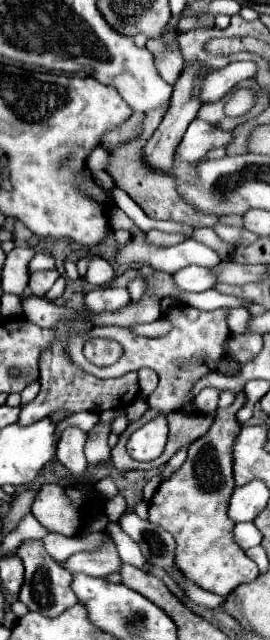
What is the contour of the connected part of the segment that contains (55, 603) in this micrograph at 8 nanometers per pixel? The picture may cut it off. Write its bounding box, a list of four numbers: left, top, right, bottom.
[18,540,78,616]

